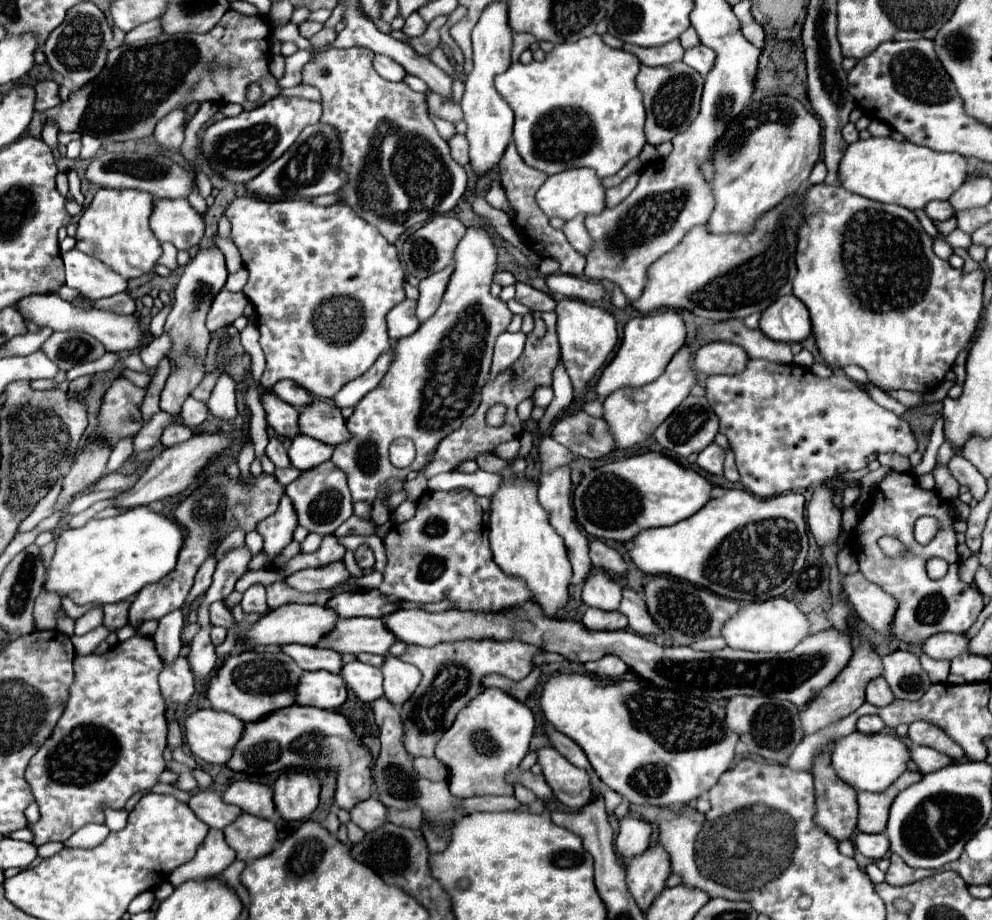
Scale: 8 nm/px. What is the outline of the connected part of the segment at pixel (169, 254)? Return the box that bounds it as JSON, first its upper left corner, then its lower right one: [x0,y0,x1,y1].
[157,243,177,269]

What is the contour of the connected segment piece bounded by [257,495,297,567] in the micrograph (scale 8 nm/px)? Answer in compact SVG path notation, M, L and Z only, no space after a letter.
M283 495L279 501L279 509L273 515L259 521L257 525L257 531L265 539L263 551L269 555L267 567L283 551L283 547L291 543L295 527L297 527L297 513L293 513L293 501L289 501L289 497Z

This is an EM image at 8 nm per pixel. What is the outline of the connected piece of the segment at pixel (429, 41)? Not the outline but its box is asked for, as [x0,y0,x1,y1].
[409,17,445,55]

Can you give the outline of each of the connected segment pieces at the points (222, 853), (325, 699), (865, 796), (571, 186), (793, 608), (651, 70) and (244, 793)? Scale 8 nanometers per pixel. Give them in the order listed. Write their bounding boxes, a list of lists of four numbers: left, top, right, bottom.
[[169,829,235,885],[297,671,347,709],[857,771,921,833],[535,169,605,221],[723,597,811,651],[635,61,703,145],[223,781,275,819]]

